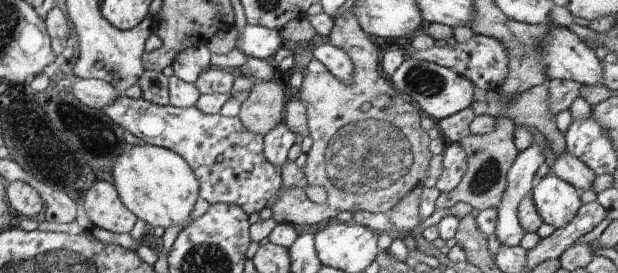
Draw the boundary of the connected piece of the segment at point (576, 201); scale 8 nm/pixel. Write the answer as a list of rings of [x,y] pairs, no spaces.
[[[546,175],[540,179],[530,195],[544,224],[552,225],[556,229],[566,227],[583,205],[580,191],[554,175]]]

